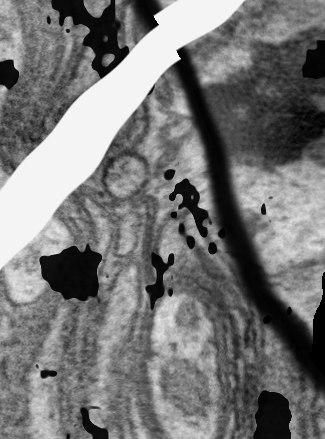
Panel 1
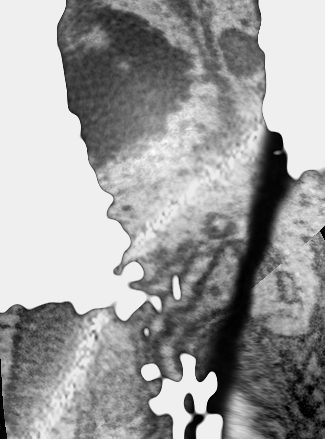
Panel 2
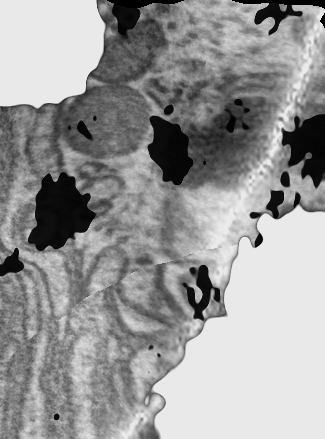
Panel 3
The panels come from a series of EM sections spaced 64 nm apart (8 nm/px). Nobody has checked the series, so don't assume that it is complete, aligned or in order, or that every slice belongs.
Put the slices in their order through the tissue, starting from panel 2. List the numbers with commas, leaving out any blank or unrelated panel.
2, 1, 3

